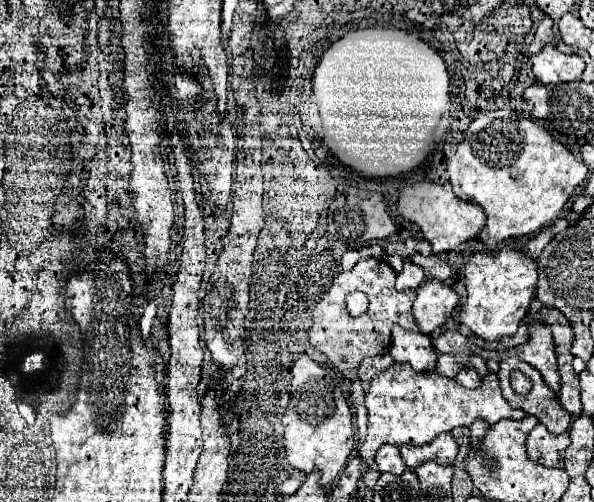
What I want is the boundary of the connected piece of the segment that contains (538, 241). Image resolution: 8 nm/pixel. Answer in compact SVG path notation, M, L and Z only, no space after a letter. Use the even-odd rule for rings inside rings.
M561 218L561 220L557 220L557 222L553 222L551 226L547 226L545 230L541 230L537 236L533 236L529 242L527 242L527 256L529 258L533 258L533 260L537 260L539 258L539 254L541 254L541 250L555 238L555 234L559 234L561 230L565 230L569 224L567 224L567 220L565 218Z

